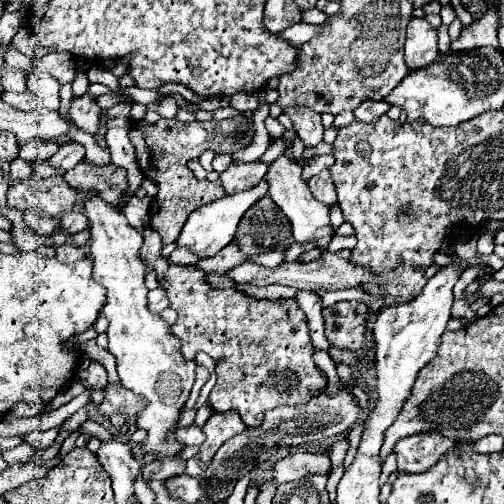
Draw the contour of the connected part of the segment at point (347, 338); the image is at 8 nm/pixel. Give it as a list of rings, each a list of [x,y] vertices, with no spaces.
[[[338,301],[322,311],[326,323],[326,337],[332,345],[348,351],[364,347],[368,307],[360,301]]]

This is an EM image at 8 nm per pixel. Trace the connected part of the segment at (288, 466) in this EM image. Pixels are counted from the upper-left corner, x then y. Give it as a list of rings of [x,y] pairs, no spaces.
[[[296,453],[280,459],[274,465],[274,479],[276,483],[288,483],[294,479],[302,479],[306,475],[328,475],[332,471],[330,457],[326,455],[312,455],[312,453]]]

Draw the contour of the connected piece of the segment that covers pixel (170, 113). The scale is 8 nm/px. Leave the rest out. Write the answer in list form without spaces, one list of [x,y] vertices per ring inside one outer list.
[[[166,97],[160,102],[157,112],[162,118],[171,119],[175,117],[177,110],[176,101],[171,97]]]

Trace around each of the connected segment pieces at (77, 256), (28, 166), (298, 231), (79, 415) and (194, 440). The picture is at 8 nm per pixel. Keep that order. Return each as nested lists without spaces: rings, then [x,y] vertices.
[[[70,244],[58,245],[56,247],[56,259],[64,261],[64,263],[76,262],[85,258],[85,254],[80,248]]]
[[[16,159],[10,163],[10,177],[12,179],[20,179],[20,177],[26,179],[30,175],[30,171],[32,171],[32,163],[28,163],[24,159]]]
[[[282,155],[268,167],[268,173],[266,173],[264,179],[268,181],[270,197],[284,211],[284,215],[288,217],[288,221],[292,225],[294,241],[300,243],[300,245],[314,243],[316,249],[320,249],[322,255],[324,255],[328,245],[330,245],[330,241],[332,241],[332,237],[334,237],[334,227],[330,225],[330,207],[318,203],[312,197],[306,181],[300,177],[300,173],[302,173],[302,167],[296,161],[292,161],[286,155]]]
[[[78,409],[70,419],[66,419],[64,423],[62,423],[62,427],[60,429],[64,429],[64,431],[70,431],[70,433],[74,433],[84,421],[88,419],[88,411],[86,409]]]
[[[198,425],[180,427],[180,429],[176,431],[176,437],[180,437],[180,441],[186,441],[186,445],[202,445],[204,439],[206,439],[202,427],[198,427]]]

